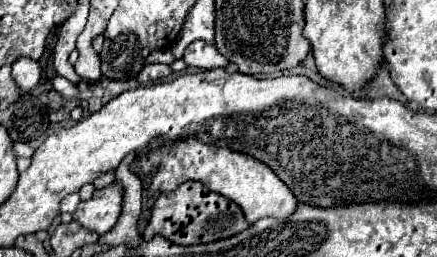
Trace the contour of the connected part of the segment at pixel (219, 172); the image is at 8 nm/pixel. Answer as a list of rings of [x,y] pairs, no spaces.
[[[189,138],[185,142],[175,142],[171,148],[161,148],[161,150],[143,154],[141,158],[137,158],[133,168],[139,176],[153,174],[149,194],[155,194],[155,192],[167,194],[187,180],[201,182],[209,186],[213,192],[237,202],[249,224],[255,224],[261,218],[285,220],[299,206],[291,190],[263,162],[257,162],[255,158],[249,158],[245,154],[239,154],[227,148],[195,142],[195,138]]]

